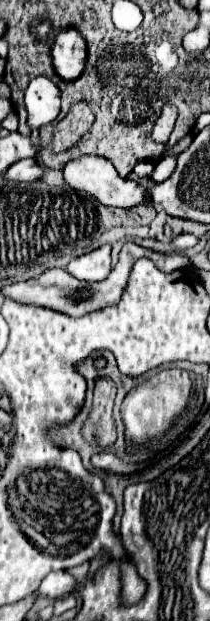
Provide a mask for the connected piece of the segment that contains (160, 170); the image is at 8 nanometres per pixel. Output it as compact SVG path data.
M169 156L169 158L163 158L161 162L157 162L151 176L149 176L149 180L163 182L167 176L171 176L173 168L175 168L175 160L177 160L177 156Z

